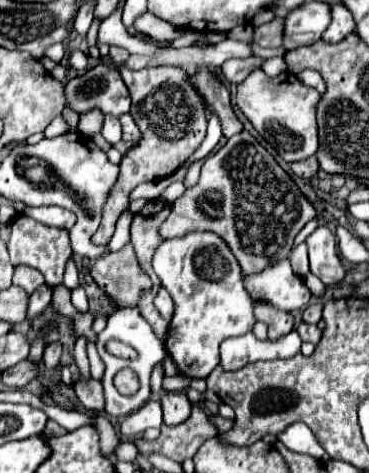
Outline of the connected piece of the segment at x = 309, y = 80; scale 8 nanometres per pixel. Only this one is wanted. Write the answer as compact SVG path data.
M304 70L304 72L298 74L298 78L300 78L306 86L316 88L320 94L326 92L326 84L324 84L324 80L322 80L322 76L320 76L318 72L314 72L314 70Z

